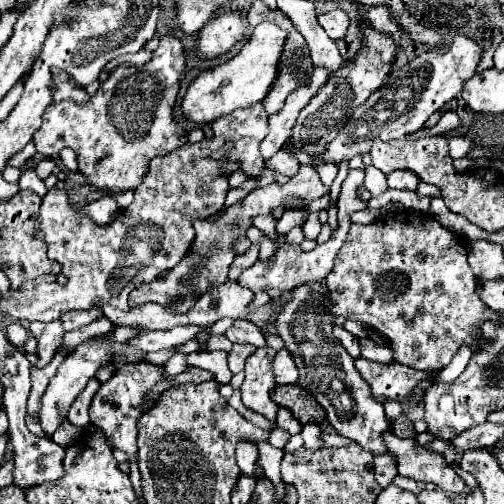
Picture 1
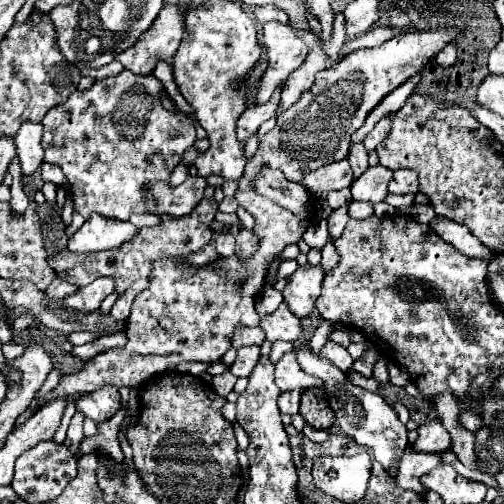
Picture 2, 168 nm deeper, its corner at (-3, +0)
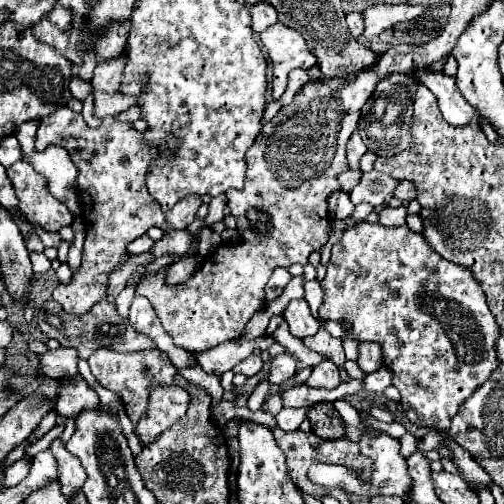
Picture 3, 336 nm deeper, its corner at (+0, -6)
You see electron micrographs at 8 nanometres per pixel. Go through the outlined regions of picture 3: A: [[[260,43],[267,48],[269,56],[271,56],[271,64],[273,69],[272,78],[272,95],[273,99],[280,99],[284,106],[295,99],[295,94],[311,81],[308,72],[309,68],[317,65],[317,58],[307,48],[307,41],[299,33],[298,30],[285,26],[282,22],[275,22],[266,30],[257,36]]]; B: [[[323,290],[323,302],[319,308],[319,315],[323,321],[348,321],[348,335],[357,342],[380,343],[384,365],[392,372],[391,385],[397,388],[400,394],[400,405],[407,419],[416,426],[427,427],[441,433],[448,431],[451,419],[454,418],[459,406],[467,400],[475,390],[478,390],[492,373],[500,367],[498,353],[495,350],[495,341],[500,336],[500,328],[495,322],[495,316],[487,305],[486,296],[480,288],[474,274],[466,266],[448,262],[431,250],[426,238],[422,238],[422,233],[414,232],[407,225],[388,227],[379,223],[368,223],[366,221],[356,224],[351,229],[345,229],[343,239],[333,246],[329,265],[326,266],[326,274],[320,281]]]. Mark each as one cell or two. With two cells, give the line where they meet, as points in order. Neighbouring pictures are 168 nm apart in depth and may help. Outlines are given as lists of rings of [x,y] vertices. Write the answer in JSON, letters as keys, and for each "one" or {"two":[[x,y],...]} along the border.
{"A":{"two":[[305,71],[302,68],[295,68],[287,76],[287,83],[280,95],[280,99]]},"B":"one"}

